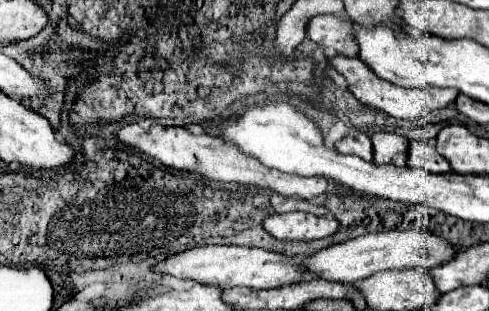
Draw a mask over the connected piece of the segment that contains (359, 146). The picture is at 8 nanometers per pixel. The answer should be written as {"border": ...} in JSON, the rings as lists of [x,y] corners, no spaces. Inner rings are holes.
{"border":[[[351,130],[343,140],[335,142],[335,150],[341,154],[353,154],[363,158],[365,162],[373,162],[373,146],[371,138],[359,130]]]}

